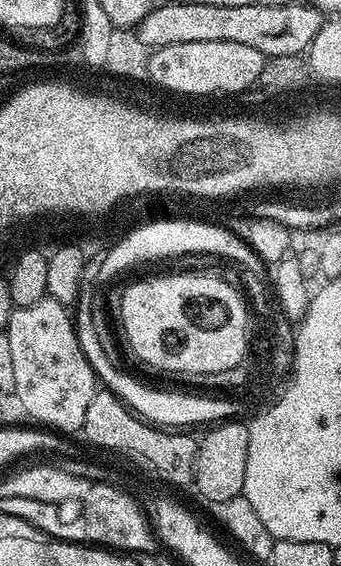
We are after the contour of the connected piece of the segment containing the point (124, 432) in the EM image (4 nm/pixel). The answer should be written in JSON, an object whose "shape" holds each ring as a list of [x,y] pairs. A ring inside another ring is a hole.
{"shape":[[[98,389],[87,408],[83,435],[89,442],[126,454],[129,458],[141,458],[161,473],[162,478],[175,486],[189,486],[193,481],[193,465],[197,456],[198,439],[189,432],[174,432],[169,428],[158,428],[134,414],[112,390]]]}

